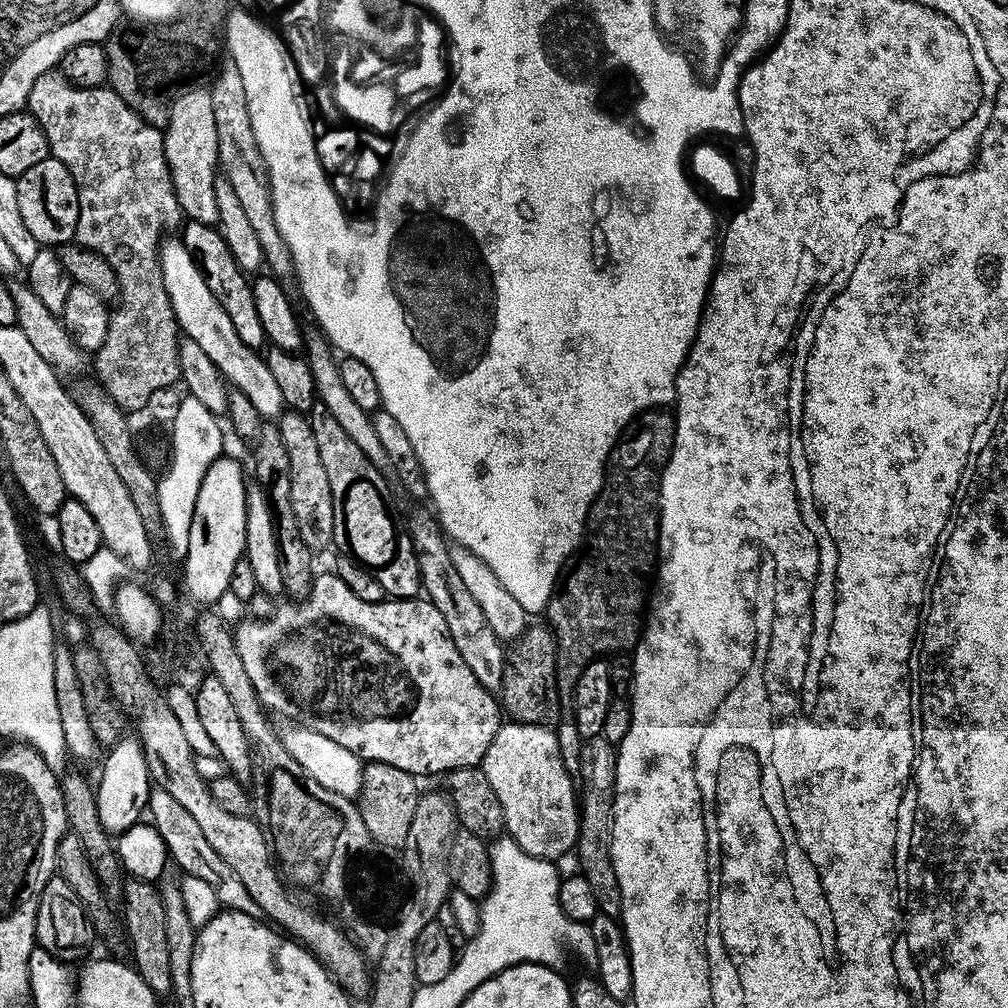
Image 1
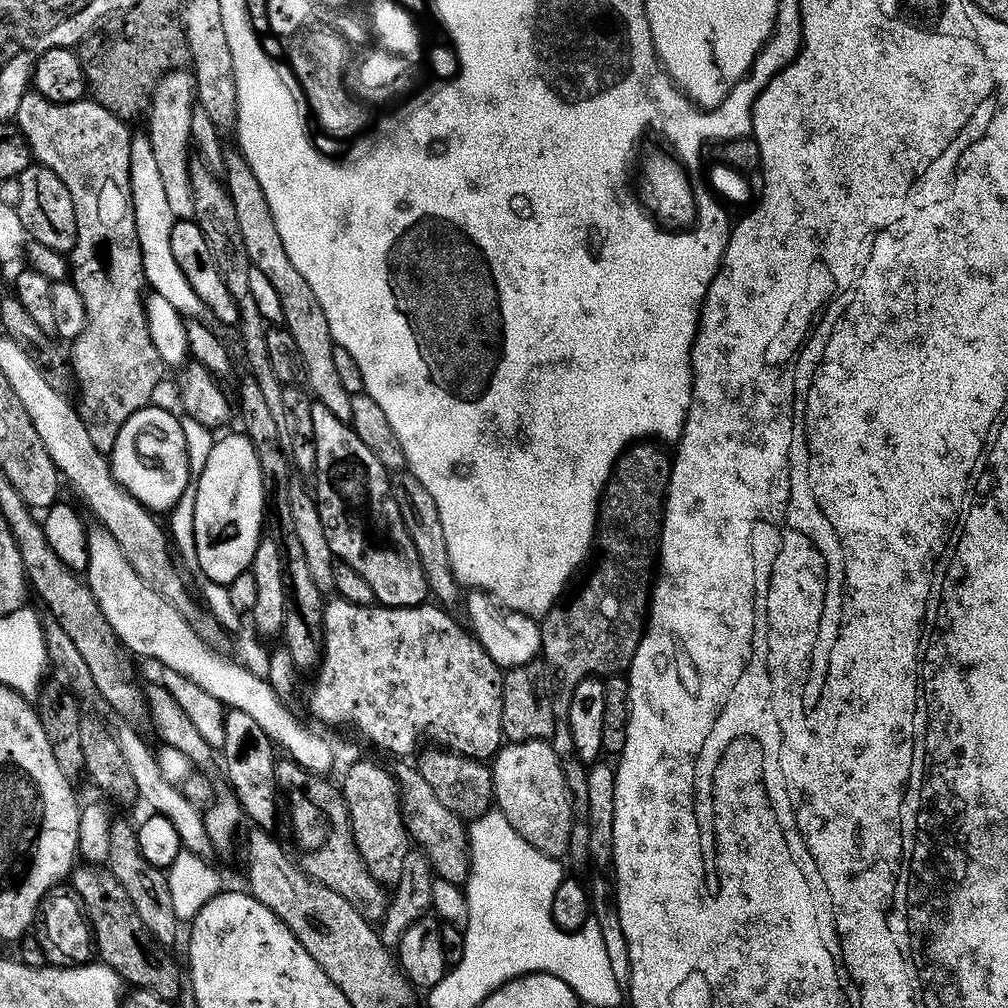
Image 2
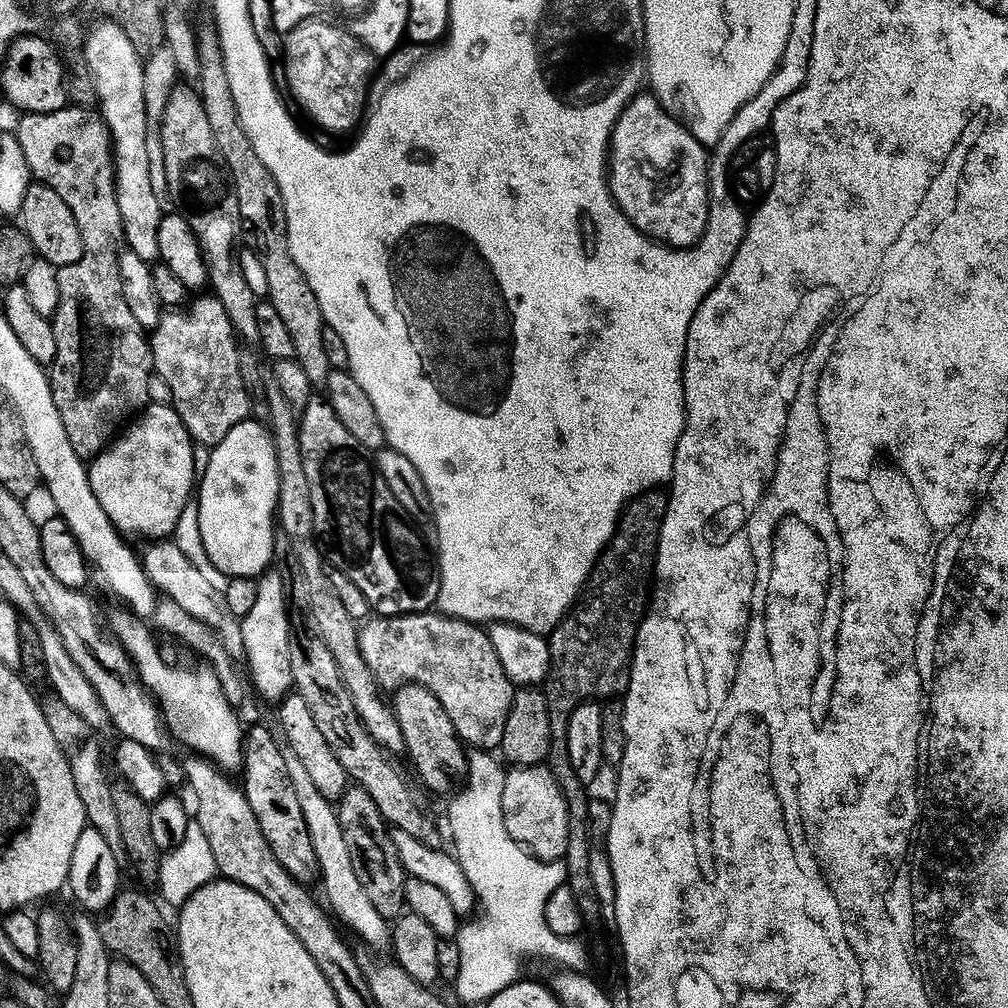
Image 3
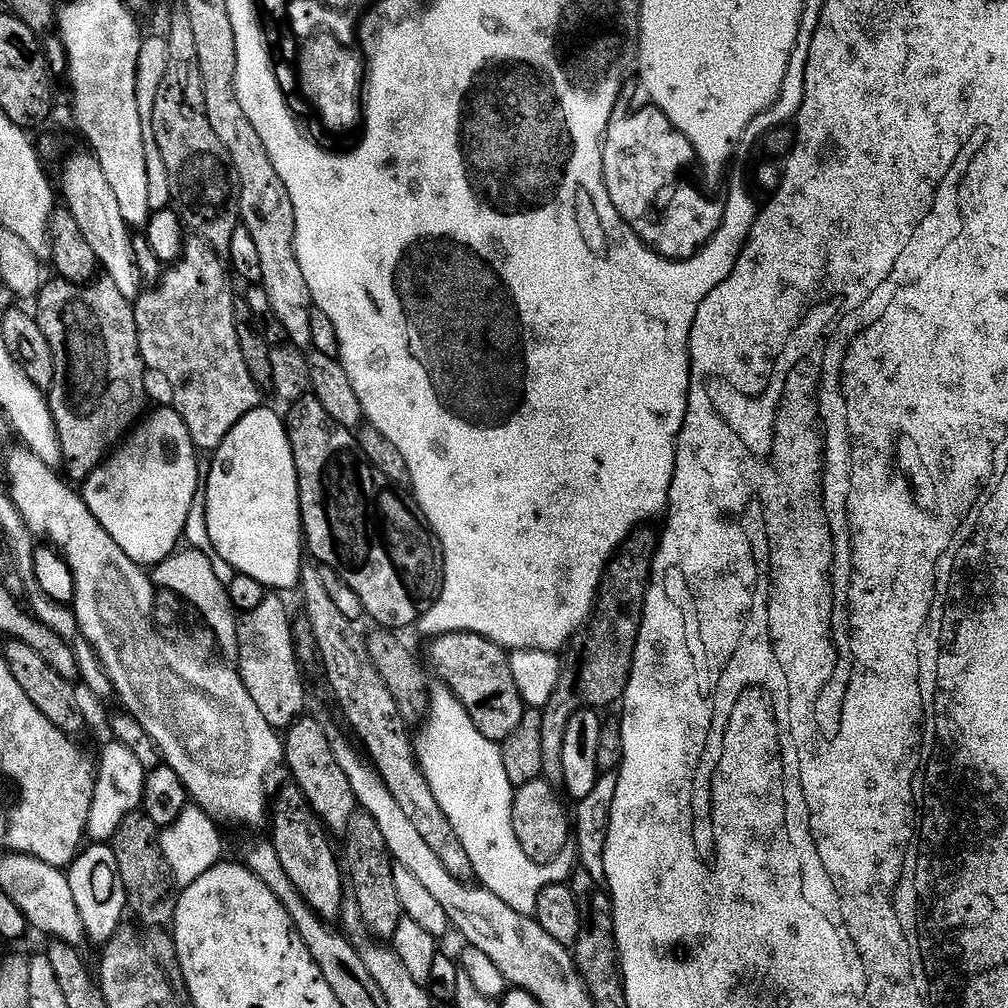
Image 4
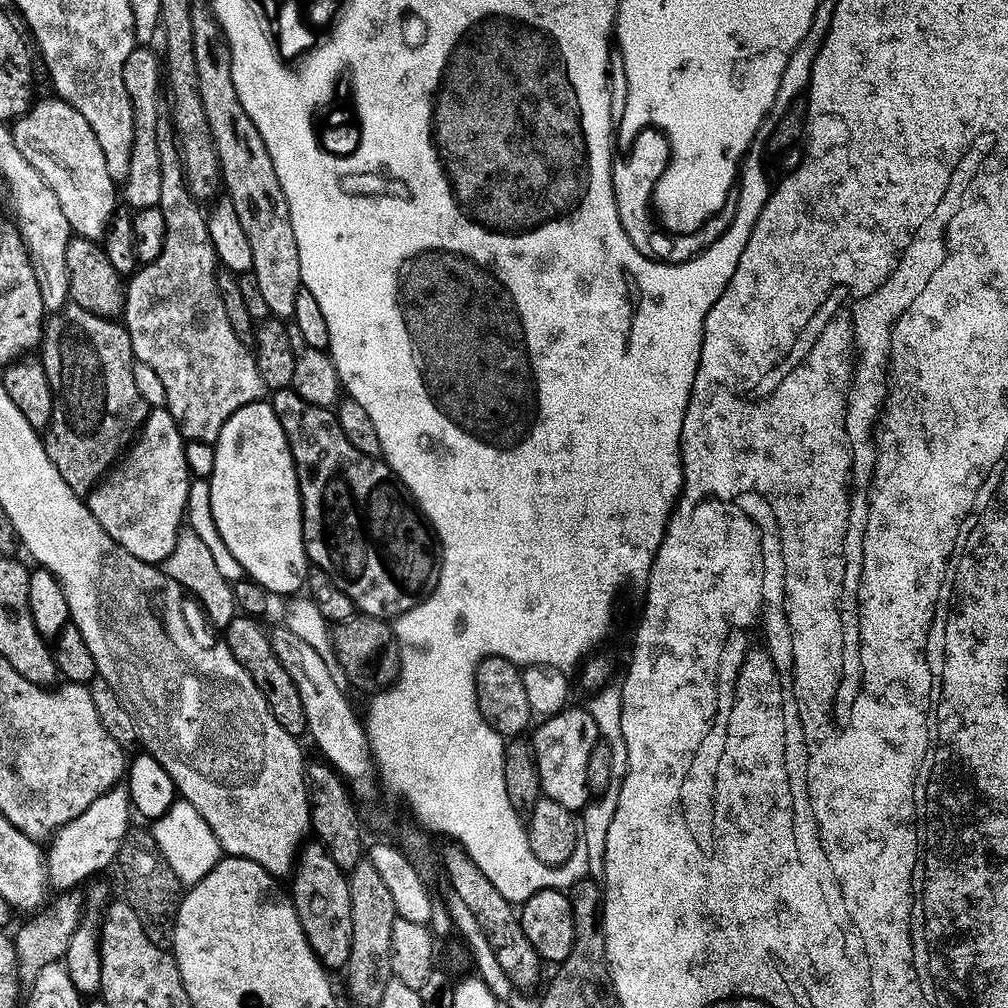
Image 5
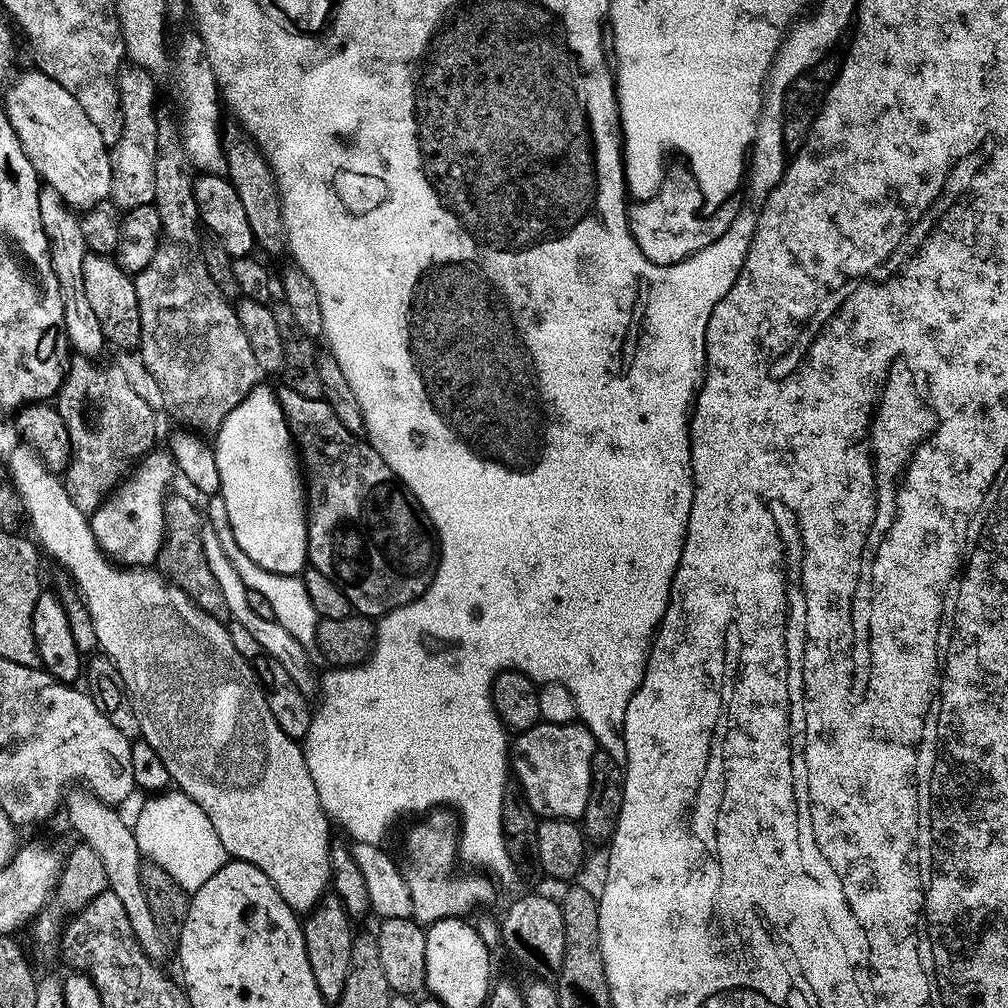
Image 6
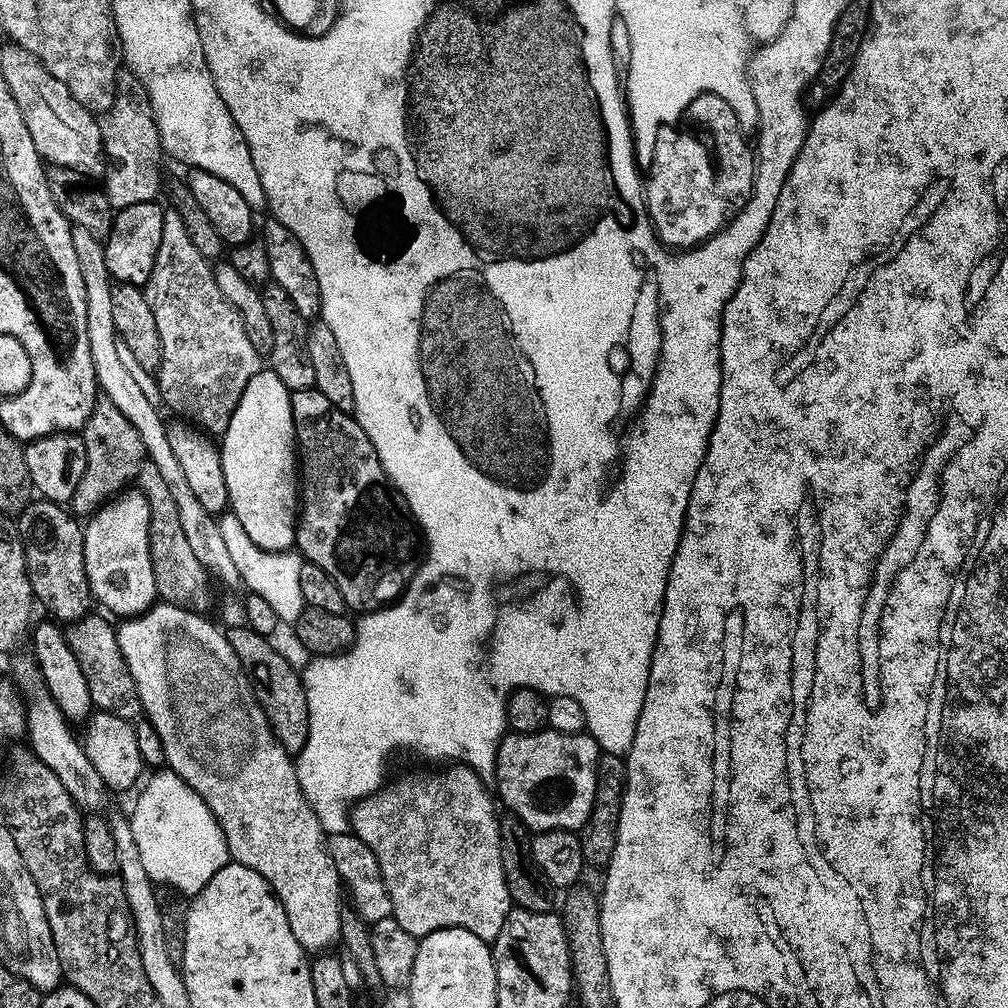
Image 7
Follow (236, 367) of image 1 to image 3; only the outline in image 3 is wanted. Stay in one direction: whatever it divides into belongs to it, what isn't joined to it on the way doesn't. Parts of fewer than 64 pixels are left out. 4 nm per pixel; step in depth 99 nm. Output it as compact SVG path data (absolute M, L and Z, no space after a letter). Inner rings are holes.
M100 23L104 24L87 33L84 41L85 58L96 87L100 117L104 119L104 125L112 136L118 212L122 214L124 224L122 240L128 243L125 244L127 251L138 254L140 260L152 262L158 257L158 222L162 205L150 184L150 125L146 118L146 98L142 98L144 60L119 23Z

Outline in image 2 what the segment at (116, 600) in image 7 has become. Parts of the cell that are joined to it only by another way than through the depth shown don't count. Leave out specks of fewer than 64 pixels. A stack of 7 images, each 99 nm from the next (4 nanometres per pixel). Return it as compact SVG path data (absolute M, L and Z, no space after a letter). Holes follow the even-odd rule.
M149 406L130 414L118 430L118 438L114 438L110 453L112 476L153 514L175 508L190 488L186 434L182 434L180 421L176 412Z

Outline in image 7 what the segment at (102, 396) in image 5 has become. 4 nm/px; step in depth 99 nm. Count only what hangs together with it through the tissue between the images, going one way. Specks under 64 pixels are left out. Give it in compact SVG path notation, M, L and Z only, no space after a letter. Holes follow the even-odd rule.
M106 398L97 399L83 426L82 435L86 446L86 468L82 470L82 478L78 478L70 508L77 517L87 518L137 479L140 464L146 457L142 438L138 438L138 430L130 426L130 418L126 418L126 414Z

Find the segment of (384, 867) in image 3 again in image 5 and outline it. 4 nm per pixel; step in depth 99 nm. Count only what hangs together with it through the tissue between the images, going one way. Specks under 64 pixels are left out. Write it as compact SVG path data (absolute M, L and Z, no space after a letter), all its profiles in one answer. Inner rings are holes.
M362 858L358 866L349 871L348 885L350 886L353 933L351 934L350 958L344 967L346 984L351 998L356 1003L378 1006L381 1002L382 991L385 990L392 976L391 927L397 918L394 900L382 876L366 858Z

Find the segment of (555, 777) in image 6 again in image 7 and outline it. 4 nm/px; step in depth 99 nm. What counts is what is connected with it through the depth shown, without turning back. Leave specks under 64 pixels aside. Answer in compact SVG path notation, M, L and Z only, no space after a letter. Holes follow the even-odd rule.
M551 730L538 732L509 731L498 746L496 755L495 791L501 805L505 804L511 815L518 817L533 833L546 830L570 830L576 832L588 821L594 806L594 786L596 785L596 761L602 753L596 740L587 731L562 734Z

